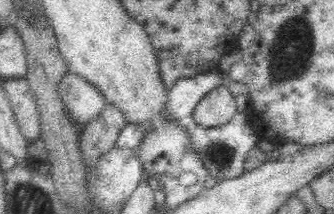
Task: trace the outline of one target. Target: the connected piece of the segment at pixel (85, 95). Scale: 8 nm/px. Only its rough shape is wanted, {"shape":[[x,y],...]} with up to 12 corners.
{"shape":[[72,72],[58,93],[70,121],[80,127],[106,104],[98,88]]}

